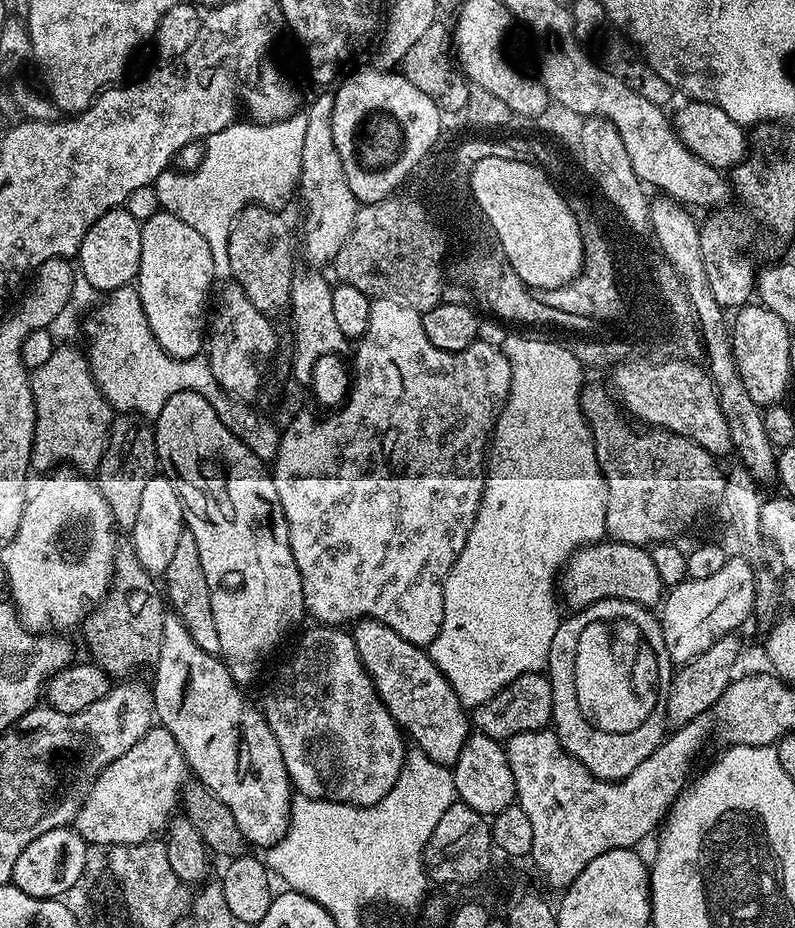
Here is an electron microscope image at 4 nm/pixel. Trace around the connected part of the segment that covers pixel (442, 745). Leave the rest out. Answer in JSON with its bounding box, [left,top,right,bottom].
[350,620,470,766]

